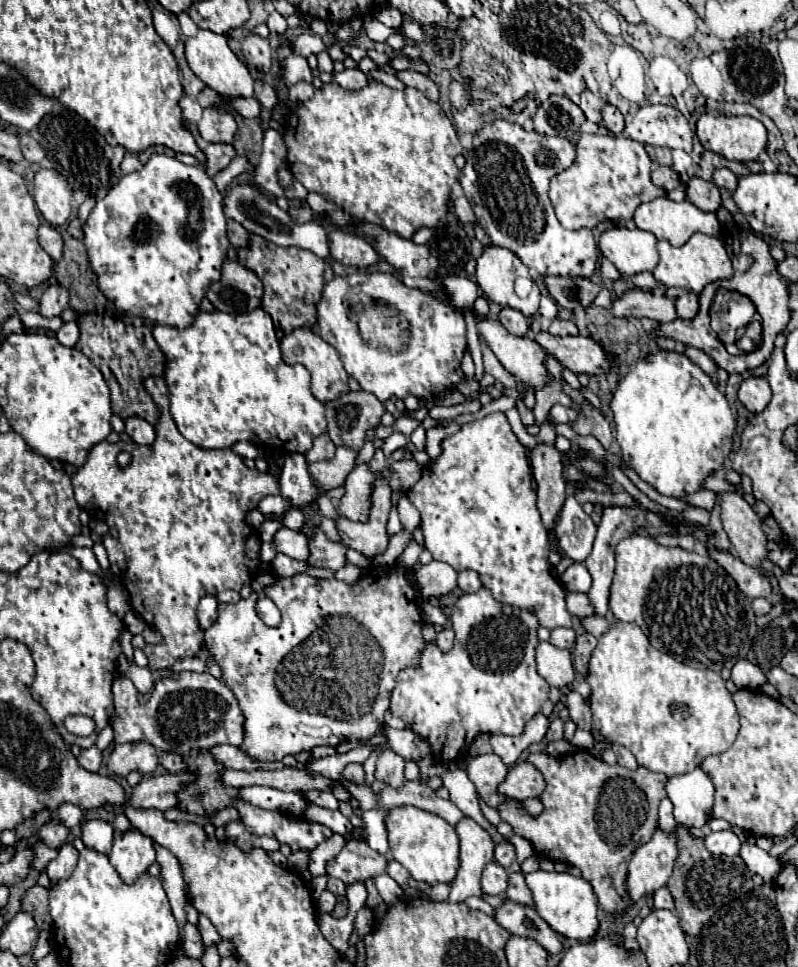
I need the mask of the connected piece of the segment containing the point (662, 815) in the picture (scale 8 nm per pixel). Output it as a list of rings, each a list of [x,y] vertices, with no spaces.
[[[665,798],[659,806],[659,828],[671,832],[677,826],[677,822],[673,820],[673,804],[669,798]]]

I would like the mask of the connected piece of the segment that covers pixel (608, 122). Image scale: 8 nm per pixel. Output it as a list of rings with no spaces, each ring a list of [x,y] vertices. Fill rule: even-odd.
[[[605,104],[605,108],[601,110],[601,114],[603,114],[605,128],[609,132],[613,132],[613,134],[619,136],[623,132],[623,114],[615,106],[611,106],[611,104]]]

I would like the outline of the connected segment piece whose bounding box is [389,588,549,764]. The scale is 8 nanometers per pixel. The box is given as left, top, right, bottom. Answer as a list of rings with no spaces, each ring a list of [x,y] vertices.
[[[481,588],[473,594],[463,594],[455,606],[451,608],[451,622],[453,622],[453,630],[455,630],[455,644],[449,652],[441,652],[437,646],[431,646],[427,644],[425,646],[425,652],[421,654],[421,662],[417,668],[405,668],[397,674],[397,686],[393,688],[391,692],[391,714],[401,718],[405,722],[405,726],[409,730],[413,730],[415,734],[419,734],[421,738],[425,738],[429,744],[431,744],[431,750],[433,750],[433,756],[441,762],[441,764],[447,764],[449,760],[459,760],[463,756],[467,756],[467,750],[473,742],[475,736],[479,734],[507,734],[507,736],[521,736],[523,734],[523,728],[525,724],[537,714],[541,712],[541,704],[549,698],[549,684],[537,674],[537,668],[535,668],[535,648],[539,644],[537,640],[537,618],[529,612],[529,610],[519,610],[519,608],[513,608],[513,606],[507,606],[507,604],[499,604],[493,594],[487,590],[487,588]]]

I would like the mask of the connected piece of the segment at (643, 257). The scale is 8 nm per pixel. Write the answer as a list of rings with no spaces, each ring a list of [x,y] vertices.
[[[609,228],[599,238],[599,250],[609,258],[623,278],[631,278],[639,272],[653,270],[659,262],[655,248],[657,238],[651,232],[639,228]]]

